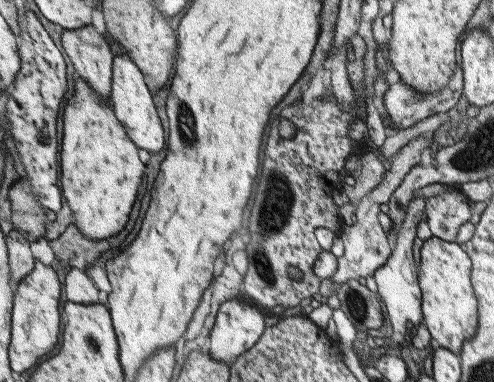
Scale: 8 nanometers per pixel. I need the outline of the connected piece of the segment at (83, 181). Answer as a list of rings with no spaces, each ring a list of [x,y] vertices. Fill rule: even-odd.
[[[85,78],[76,80],[76,93],[69,100],[65,113],[63,151],[63,183],[67,202],[75,210],[78,217],[77,225],[91,239],[105,239],[121,233],[131,221],[135,203],[139,199],[139,191],[148,171],[148,165],[141,159],[141,149],[130,136],[126,125],[120,120],[113,101],[109,101],[99,93]]]

